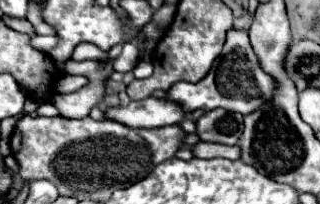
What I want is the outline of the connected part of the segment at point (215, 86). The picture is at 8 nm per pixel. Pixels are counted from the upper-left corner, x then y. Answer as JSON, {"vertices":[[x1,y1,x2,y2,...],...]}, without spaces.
{"vertices":[[233,27,233,29,229,29,227,41,223,45,223,53,215,59,211,71,197,83,189,83,189,81,175,83,175,87,169,89,167,97,171,101,181,103,187,113,191,113,195,109,209,111,209,109,221,107,227,111,249,115,249,113,261,109,273,97,275,89,277,89,277,81,261,69,261,63,249,43,247,31]]}

